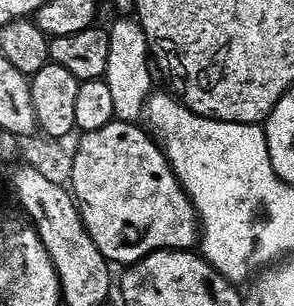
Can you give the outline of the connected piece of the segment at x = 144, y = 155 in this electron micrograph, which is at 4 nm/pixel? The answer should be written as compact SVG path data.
M113 121L96 132L80 138L74 150L73 176L70 183L79 214L96 248L111 265L131 266L147 256L164 250L193 251L200 242L201 227L194 205L179 183L165 151L141 125Z

